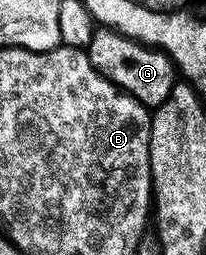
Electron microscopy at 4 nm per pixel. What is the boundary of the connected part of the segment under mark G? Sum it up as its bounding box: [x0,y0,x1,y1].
[86,26,178,110]

